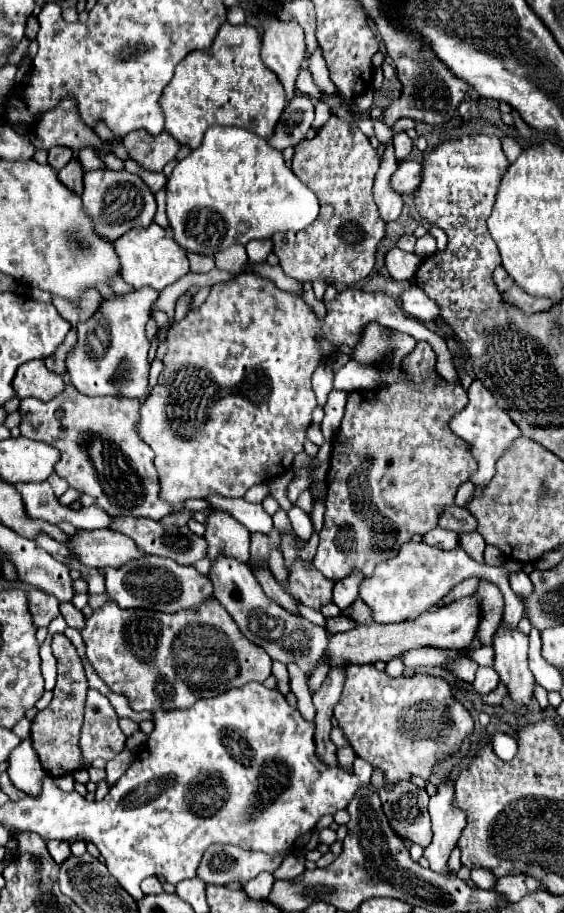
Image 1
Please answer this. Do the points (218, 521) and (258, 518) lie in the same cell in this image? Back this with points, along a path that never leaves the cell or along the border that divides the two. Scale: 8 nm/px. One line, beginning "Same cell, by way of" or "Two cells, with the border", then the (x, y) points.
Two cells, with the border (203, 499), (213, 508), (231, 514), (251, 534)

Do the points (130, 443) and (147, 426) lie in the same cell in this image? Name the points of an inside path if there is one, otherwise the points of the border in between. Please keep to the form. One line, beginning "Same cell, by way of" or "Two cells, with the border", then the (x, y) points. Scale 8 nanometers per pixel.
Two cells, with the border (142, 401), (139, 408), (139, 421), (136, 425), (136, 431), (155, 453), (154, 463), (158, 472), (162, 499), (177, 508)

